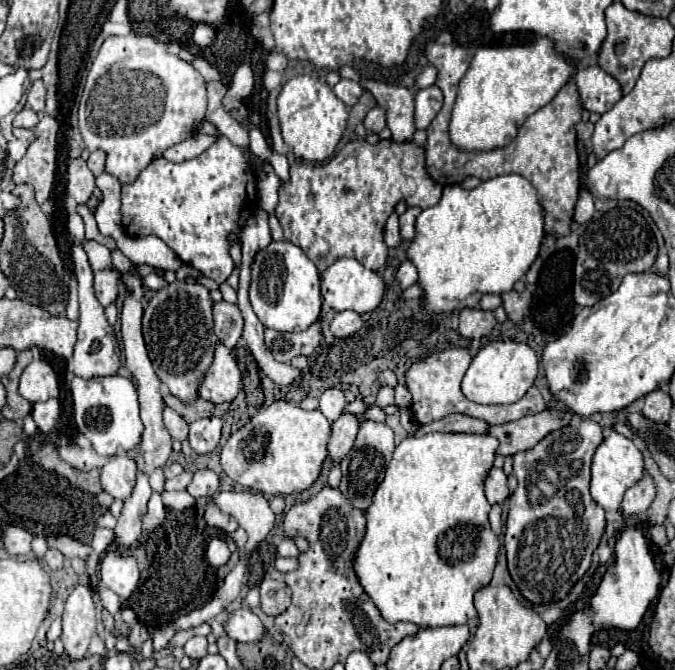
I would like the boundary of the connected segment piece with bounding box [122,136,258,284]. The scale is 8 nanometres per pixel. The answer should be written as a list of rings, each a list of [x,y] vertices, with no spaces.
[[[224,136],[208,150],[204,150],[198,158],[184,160],[180,164],[168,162],[166,158],[156,158],[146,170],[138,174],[132,184],[122,184],[122,224],[126,226],[126,232],[140,238],[150,234],[158,236],[176,252],[182,262],[202,270],[204,276],[222,284],[232,272],[232,258],[228,254],[226,234],[240,232],[240,224],[246,224],[246,220],[258,206],[256,176],[250,166],[252,158],[256,156],[230,144],[230,140]]]

